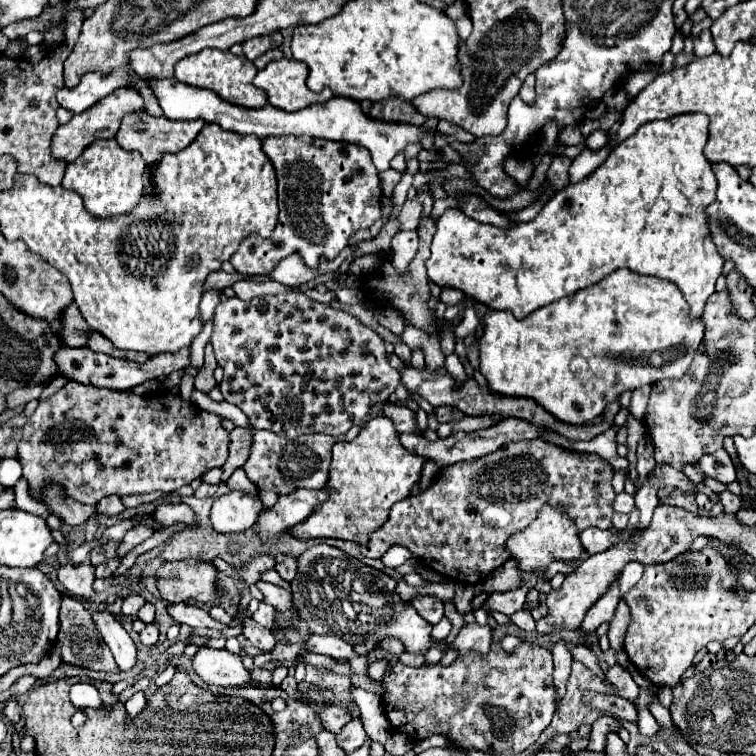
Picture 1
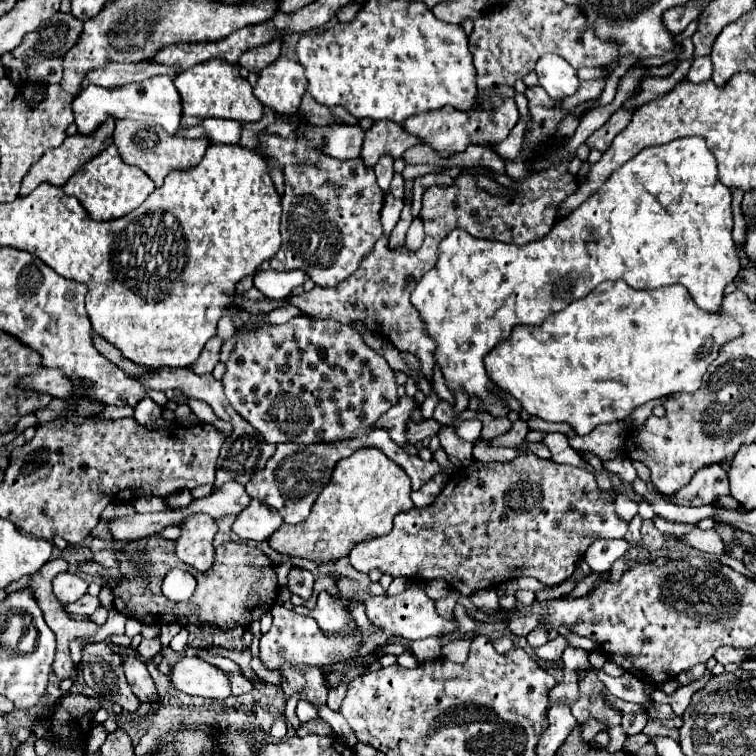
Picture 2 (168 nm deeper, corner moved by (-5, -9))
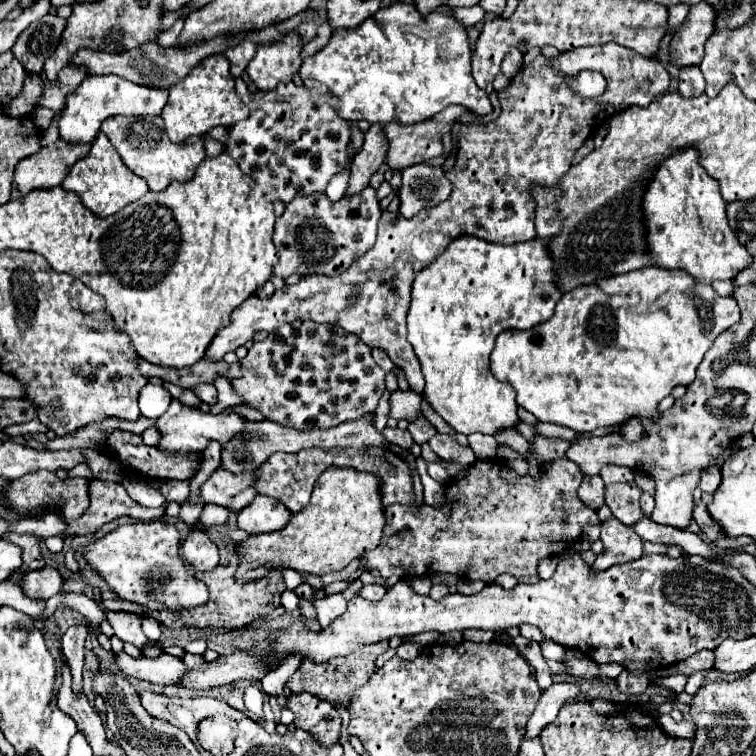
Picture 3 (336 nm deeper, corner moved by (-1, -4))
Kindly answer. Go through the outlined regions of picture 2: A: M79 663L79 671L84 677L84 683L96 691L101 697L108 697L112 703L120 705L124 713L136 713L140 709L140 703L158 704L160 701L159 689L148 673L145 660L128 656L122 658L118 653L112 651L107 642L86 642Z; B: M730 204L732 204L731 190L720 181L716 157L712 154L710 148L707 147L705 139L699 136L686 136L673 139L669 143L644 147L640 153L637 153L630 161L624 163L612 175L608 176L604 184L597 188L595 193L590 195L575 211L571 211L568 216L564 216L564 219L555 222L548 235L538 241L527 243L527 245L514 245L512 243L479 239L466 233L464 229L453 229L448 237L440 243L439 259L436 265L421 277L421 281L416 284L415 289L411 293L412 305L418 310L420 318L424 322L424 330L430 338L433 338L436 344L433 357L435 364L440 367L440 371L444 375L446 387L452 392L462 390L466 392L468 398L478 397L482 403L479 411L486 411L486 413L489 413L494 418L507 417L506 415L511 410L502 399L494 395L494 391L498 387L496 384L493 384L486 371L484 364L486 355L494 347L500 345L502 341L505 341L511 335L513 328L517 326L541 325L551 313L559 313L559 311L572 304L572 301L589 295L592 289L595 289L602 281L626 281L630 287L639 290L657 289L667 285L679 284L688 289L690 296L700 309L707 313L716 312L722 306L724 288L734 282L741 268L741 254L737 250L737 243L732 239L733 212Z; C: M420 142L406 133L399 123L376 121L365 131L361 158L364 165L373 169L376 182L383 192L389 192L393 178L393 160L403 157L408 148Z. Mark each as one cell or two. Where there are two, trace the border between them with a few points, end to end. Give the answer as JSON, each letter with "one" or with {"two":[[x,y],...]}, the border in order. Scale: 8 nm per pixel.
{"A":{"two":[[123,658],[122,668],[125,678],[131,691],[141,702]]},"B":"one","C":{"two":[[392,160],[388,155],[383,155],[373,168]]}}

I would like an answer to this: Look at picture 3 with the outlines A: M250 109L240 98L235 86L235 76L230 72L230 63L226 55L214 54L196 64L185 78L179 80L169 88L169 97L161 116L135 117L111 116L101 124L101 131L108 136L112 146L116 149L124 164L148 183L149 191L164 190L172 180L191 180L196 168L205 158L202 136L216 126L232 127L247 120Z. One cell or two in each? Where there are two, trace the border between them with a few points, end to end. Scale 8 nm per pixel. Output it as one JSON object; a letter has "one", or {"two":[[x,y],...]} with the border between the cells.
{"A":{"two":[[161,116],[164,133],[171,141],[178,142],[190,135],[198,135],[200,137]]}}

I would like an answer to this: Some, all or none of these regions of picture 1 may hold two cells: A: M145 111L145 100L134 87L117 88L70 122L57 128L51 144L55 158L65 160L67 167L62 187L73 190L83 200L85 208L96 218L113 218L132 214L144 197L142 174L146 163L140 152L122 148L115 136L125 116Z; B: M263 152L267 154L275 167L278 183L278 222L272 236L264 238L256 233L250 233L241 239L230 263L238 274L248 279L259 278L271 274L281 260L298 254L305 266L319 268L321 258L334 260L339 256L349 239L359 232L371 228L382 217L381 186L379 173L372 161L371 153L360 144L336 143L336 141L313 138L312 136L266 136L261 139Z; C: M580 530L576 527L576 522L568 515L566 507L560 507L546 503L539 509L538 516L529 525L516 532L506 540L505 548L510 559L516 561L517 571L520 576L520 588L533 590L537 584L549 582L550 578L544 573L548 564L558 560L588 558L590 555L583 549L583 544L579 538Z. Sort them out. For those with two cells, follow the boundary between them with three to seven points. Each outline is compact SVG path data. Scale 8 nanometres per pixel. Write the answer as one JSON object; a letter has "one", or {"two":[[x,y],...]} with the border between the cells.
{"A":{"two":[[114,138],[95,139],[74,159],[67,163]]},"B":"one","C":"one"}

